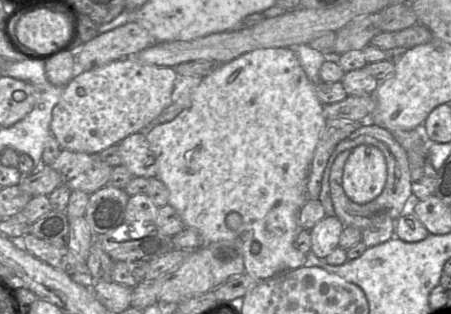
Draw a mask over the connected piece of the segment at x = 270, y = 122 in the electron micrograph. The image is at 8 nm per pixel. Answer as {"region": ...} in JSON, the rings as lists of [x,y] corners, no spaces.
{"region":[[[261,48],[222,64],[213,73],[204,77],[193,91],[189,107],[171,121],[150,127],[145,132],[147,143],[157,160],[156,177],[167,187],[168,204],[177,211],[185,227],[196,229],[203,244],[219,241],[234,242],[242,253],[245,272],[259,281],[265,281],[285,271],[307,265],[307,255],[296,248],[295,239],[299,230],[302,229],[298,224],[298,213],[305,201],[309,199],[307,181],[310,165],[326,122],[323,107],[316,95],[316,86],[308,79],[291,48]]]}

